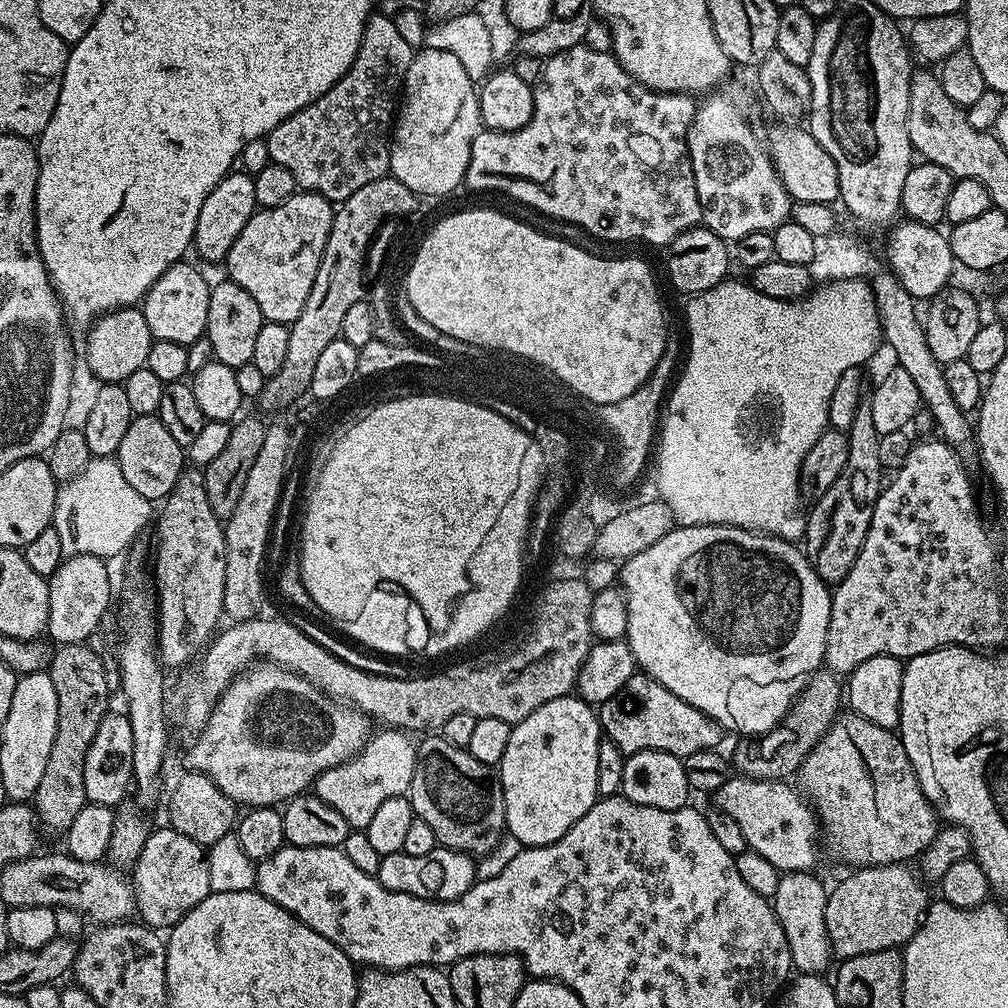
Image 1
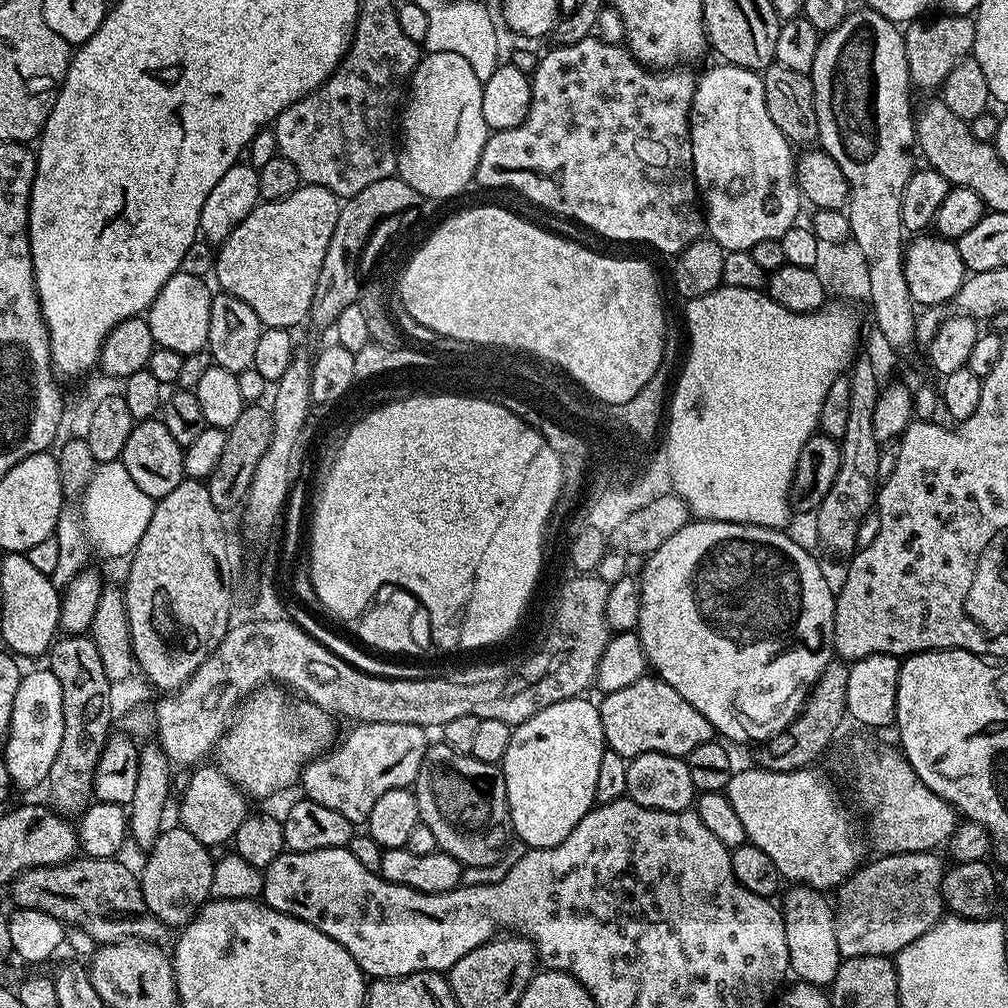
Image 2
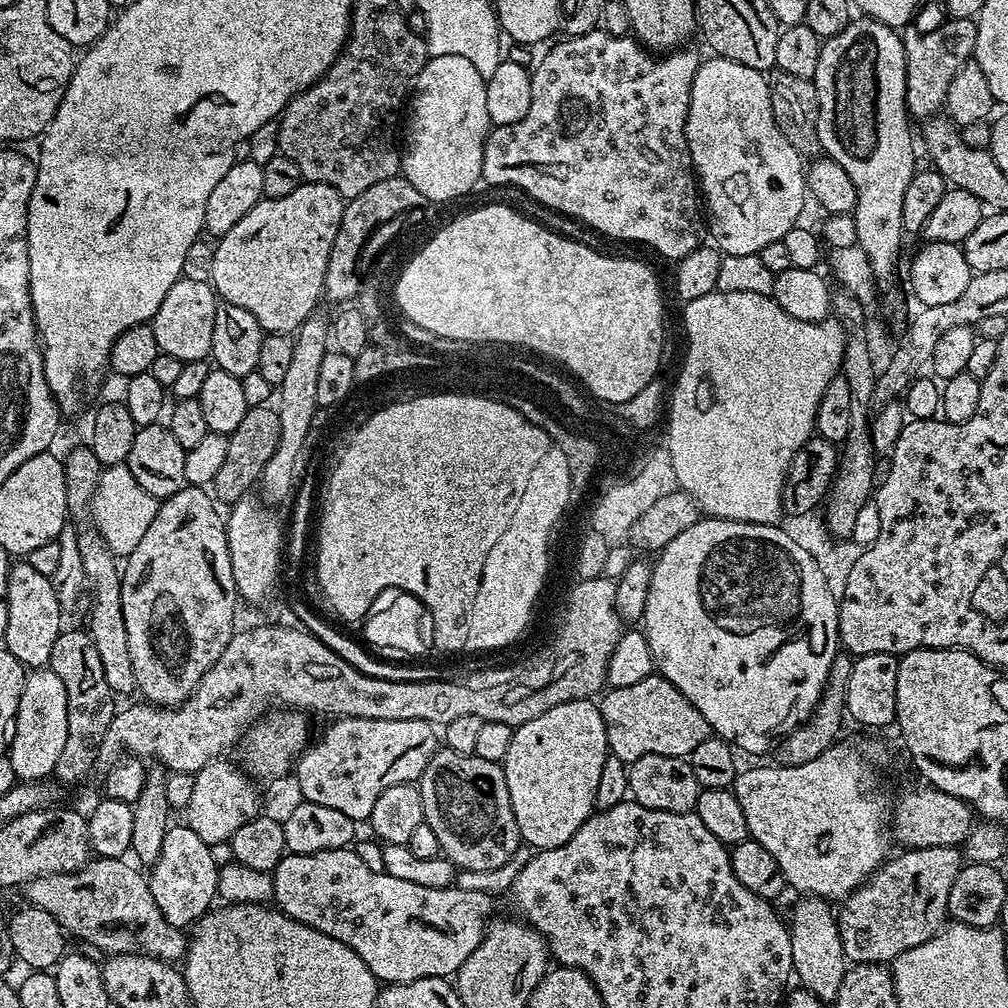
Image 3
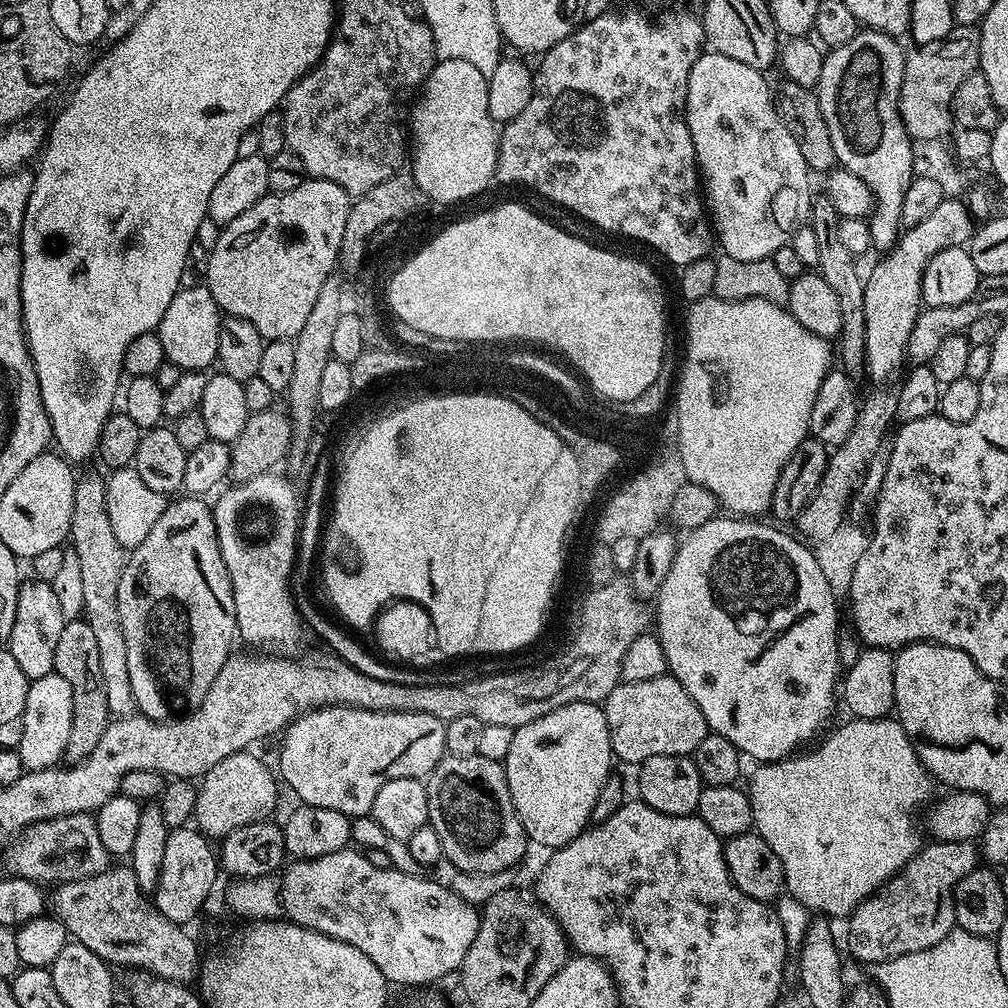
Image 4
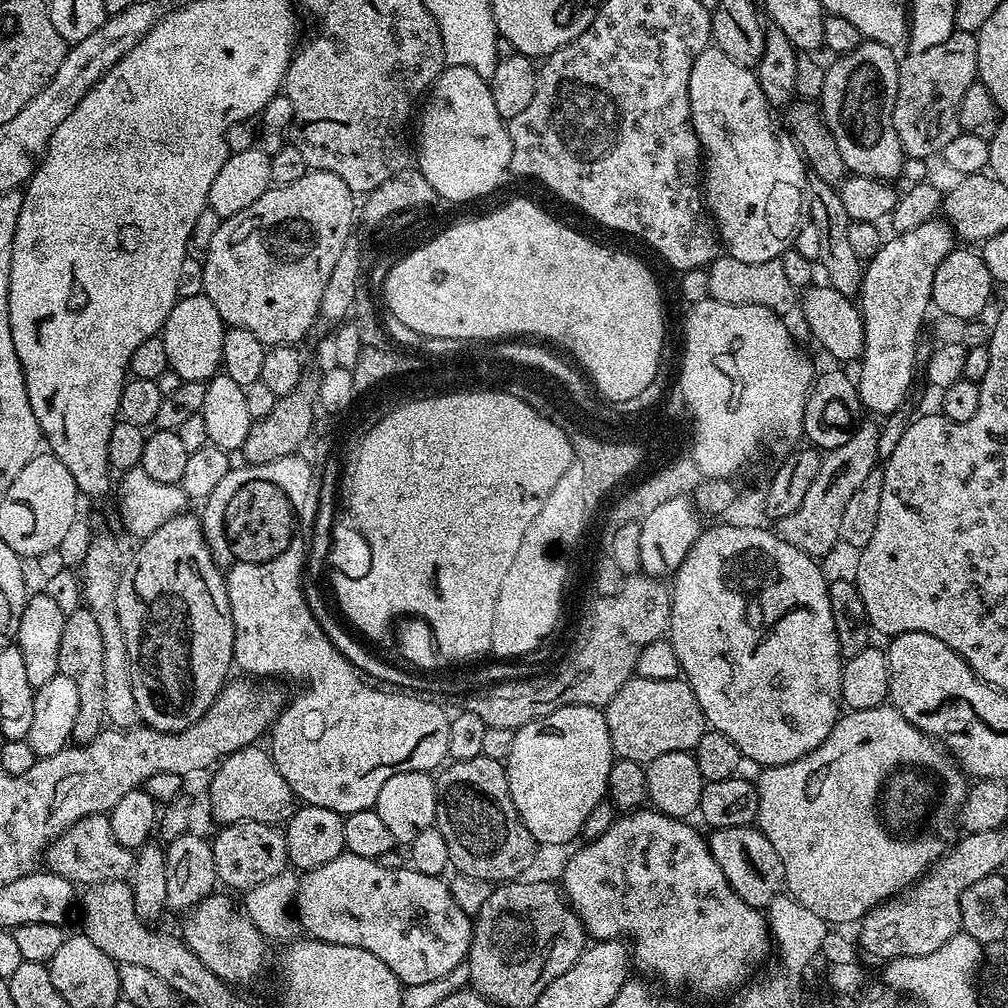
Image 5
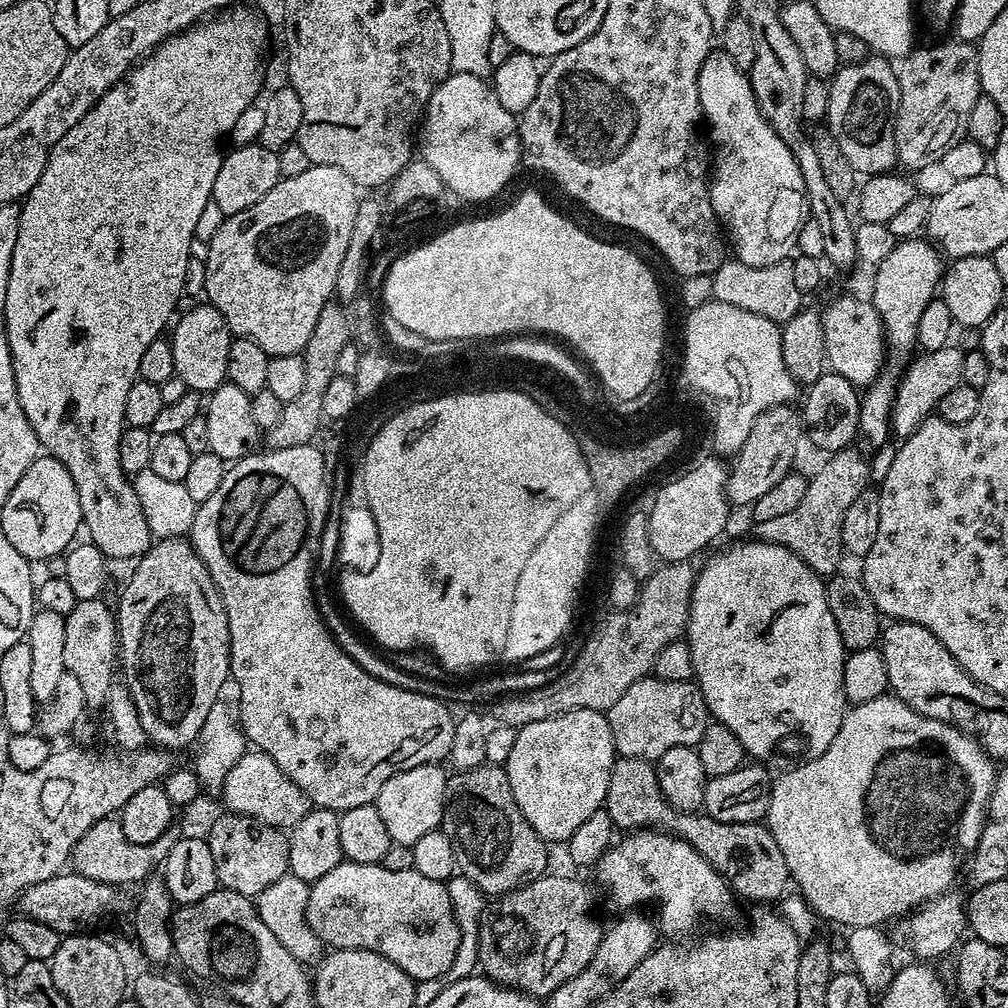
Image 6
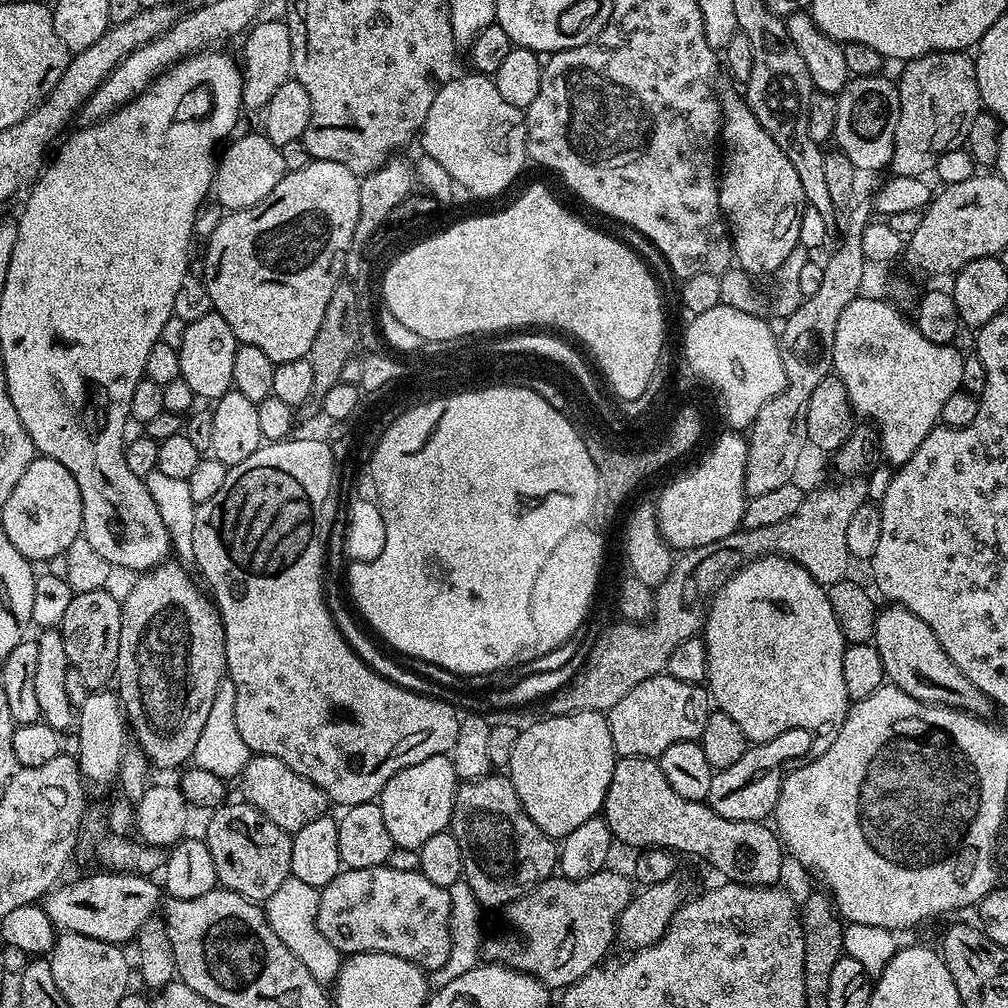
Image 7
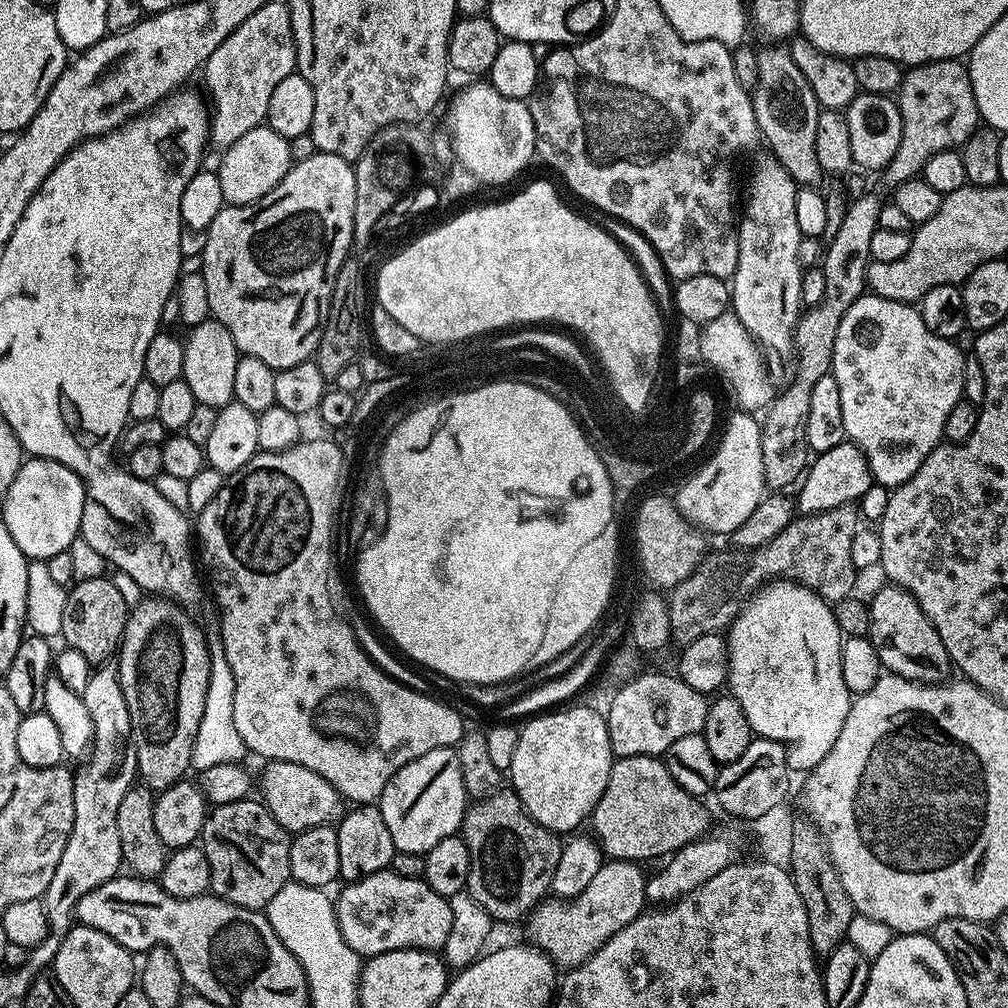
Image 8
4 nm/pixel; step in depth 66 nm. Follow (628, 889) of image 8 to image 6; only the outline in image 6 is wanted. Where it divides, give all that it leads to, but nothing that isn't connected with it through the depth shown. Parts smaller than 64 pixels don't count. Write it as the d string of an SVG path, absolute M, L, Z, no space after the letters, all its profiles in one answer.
M545 874L505 896L497 896L485 907L478 930L479 971L502 988L515 988L528 996L546 998L562 982L577 976L592 961L605 929L592 917L592 892L572 876Z

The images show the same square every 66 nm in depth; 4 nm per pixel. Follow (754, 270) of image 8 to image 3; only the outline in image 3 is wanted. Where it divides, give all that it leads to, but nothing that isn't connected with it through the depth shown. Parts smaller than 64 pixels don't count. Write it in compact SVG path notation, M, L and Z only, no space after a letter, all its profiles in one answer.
M713 55L712 60L705 59L697 68L692 79L692 89L690 90L690 106L688 107L688 121L684 127L686 142L690 150L692 167L696 169L698 187L702 193L703 203L706 205L706 224L710 229L710 236L714 239L715 247L719 248L723 255L754 255L762 250L762 246L770 246L770 242L778 242L784 239L784 235L791 228L797 227L800 211L804 208L804 196L806 200L806 164L794 146L778 130L776 119L772 113L772 103L770 102L770 80L767 75L750 66L742 66L733 60L727 60L724 56Z

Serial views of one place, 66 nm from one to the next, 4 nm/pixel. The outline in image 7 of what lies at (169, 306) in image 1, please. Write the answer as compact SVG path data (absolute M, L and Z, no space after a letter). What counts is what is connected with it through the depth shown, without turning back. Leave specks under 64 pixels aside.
M208 310L205 316L192 320L184 328L180 336L178 351L180 354L180 379L190 386L193 397L204 402L215 402L232 388L234 374L234 354L238 347L236 335L226 326L226 318L222 318L214 310Z

